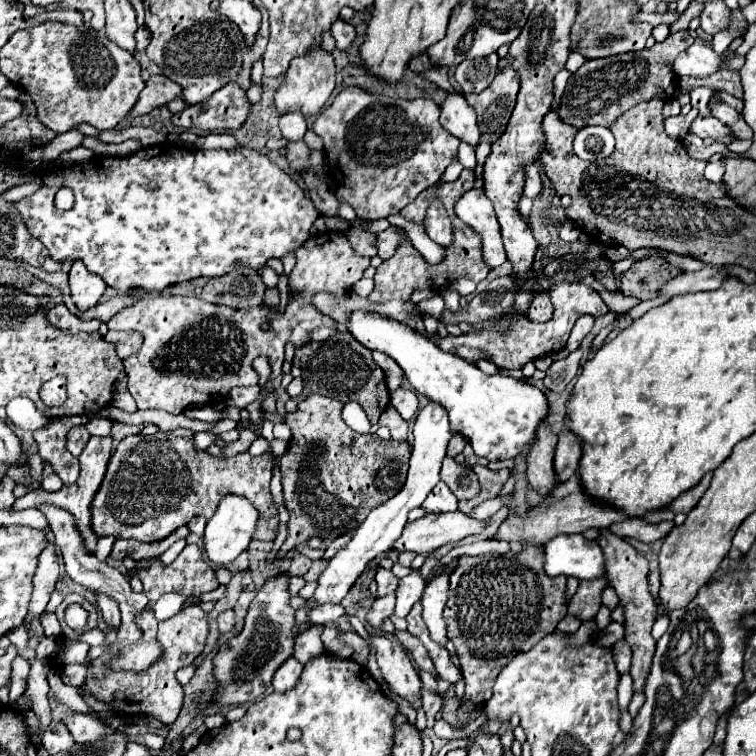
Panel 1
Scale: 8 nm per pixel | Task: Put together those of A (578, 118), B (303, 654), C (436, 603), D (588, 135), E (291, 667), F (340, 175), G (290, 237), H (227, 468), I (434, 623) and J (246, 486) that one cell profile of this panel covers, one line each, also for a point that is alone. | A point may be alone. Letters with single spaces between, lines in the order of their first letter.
A
B
C I
D
E
F
G
H J

